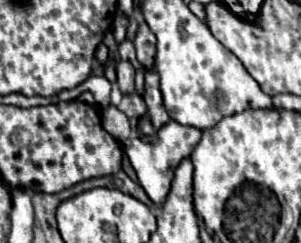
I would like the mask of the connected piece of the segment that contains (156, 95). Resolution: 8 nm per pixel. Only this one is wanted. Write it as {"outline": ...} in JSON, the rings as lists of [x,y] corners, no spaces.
{"outline":[[[149,68],[145,72],[143,100],[147,104],[147,112],[149,112],[149,118],[151,118],[155,128],[161,128],[165,122],[169,122],[169,114],[163,106],[163,96],[161,96],[161,90],[159,90],[159,74],[153,68]]]}

